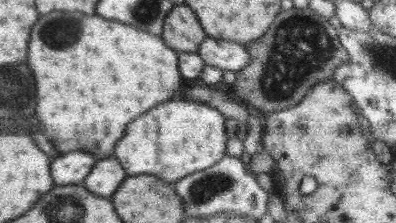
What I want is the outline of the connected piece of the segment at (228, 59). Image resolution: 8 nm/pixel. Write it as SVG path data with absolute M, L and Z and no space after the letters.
M206 37L196 53L205 61L205 65L237 72L247 66L247 62L251 62L251 55L247 50L245 45L237 42Z

